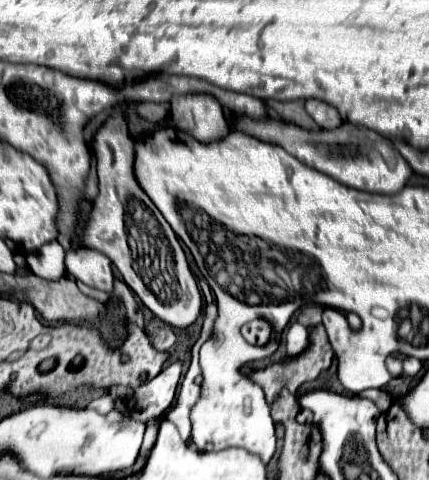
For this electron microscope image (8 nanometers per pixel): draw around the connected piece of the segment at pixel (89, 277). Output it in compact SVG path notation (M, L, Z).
M67 254L75 258L67 258L65 266L67 272L73 274L83 284L97 288L101 292L113 292L113 268L111 260L101 254Z

